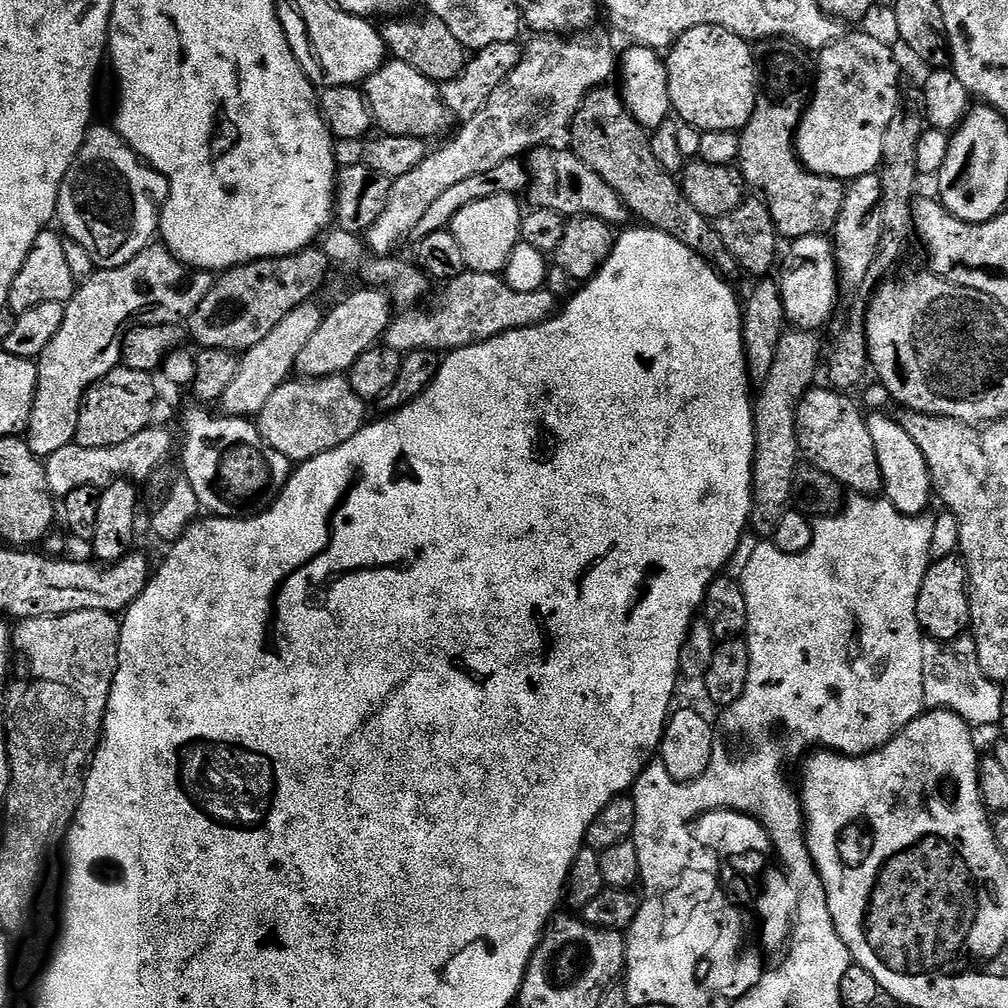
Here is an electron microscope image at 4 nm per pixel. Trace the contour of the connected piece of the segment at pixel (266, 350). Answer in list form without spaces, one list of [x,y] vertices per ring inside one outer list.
[[[309,302],[290,310],[258,346],[249,348],[247,352],[240,356],[238,374],[234,374],[230,386],[226,386],[226,394],[222,394],[218,401],[219,411],[225,416],[242,416],[245,418],[255,417],[266,406],[266,401],[270,399],[270,394],[278,390],[278,386],[287,384],[293,373],[296,372],[298,354],[310,342],[310,337],[314,335],[314,330],[324,320],[325,309],[319,308],[316,302]]]

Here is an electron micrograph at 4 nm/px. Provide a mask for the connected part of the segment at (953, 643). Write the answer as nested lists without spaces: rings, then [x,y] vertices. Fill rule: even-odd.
[[[965,634],[946,641],[927,639],[923,644],[922,668],[923,698],[927,709],[954,712],[972,728],[1000,724],[1006,698],[1002,696],[1001,685],[982,673],[971,635]]]

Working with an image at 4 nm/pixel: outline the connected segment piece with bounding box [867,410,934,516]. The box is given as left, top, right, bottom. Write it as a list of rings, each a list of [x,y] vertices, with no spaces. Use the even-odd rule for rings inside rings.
[[[876,410],[867,417],[870,438],[874,438],[874,454],[878,454],[878,466],[882,470],[884,486],[883,495],[907,516],[922,516],[929,511],[928,503],[934,500],[934,489],[930,470],[926,466],[926,458],[922,450],[918,450],[918,442],[906,434],[903,423],[899,419],[891,420],[883,411]]]

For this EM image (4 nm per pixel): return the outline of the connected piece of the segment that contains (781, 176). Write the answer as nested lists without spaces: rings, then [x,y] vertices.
[[[776,52],[768,61],[763,61],[762,67],[758,72],[758,91],[756,93],[756,105],[754,106],[754,114],[750,118],[750,122],[746,122],[746,126],[740,132],[740,159],[738,167],[744,179],[753,188],[756,187],[759,195],[762,197],[765,204],[770,210],[770,218],[774,222],[777,233],[781,237],[786,238],[785,241],[791,242],[798,238],[806,238],[807,236],[823,236],[831,233],[838,222],[838,214],[842,214],[842,202],[844,201],[844,193],[846,191],[846,184],[843,180],[835,180],[832,176],[819,176],[814,174],[808,167],[800,160],[800,156],[796,153],[796,131],[800,125],[800,119],[804,117],[804,112],[808,108],[808,101],[812,98],[812,89],[814,87],[813,81],[810,79],[810,68],[804,65],[804,60],[800,56],[795,56],[792,52]]]

